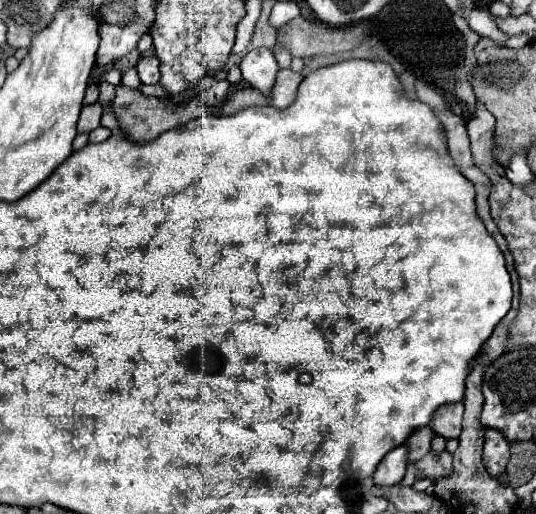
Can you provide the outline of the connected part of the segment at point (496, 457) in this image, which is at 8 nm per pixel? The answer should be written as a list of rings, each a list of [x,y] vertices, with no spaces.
[[[485,428],[483,462],[493,478],[505,470],[510,454],[509,442],[502,433],[495,428]]]

